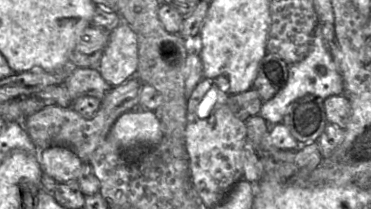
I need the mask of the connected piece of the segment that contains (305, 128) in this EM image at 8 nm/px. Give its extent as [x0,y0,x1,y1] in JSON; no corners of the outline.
[281,94,328,144]

